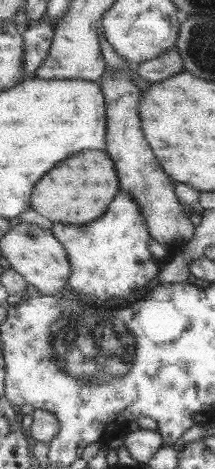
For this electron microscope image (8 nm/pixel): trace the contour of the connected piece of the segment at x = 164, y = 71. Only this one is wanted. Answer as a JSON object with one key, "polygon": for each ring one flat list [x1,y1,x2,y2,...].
{"polygon":[[178,46,155,60,145,61,138,65,137,75,150,83,161,83,165,79,171,79,186,71]]}

